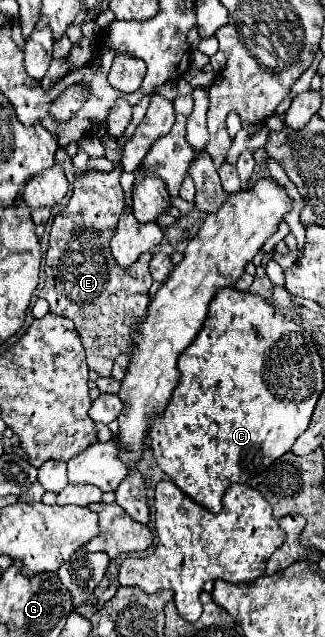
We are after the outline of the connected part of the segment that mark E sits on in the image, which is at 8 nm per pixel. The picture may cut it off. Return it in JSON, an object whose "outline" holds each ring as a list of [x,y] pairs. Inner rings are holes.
{"outline":[[[116,164],[111,172],[85,172],[75,178],[73,184],[73,196],[69,204],[55,216],[49,236],[49,250],[45,254],[45,286],[39,292],[39,298],[45,298],[51,306],[53,314],[71,318],[81,334],[83,348],[87,352],[87,364],[91,370],[95,370],[99,376],[111,376],[113,360],[119,352],[131,354],[131,324],[139,322],[139,316],[147,312],[149,304],[149,288],[153,284],[153,278],[149,274],[149,262],[152,254],[142,254],[137,262],[129,268],[119,268],[113,260],[113,254],[109,250],[109,242],[115,234],[119,216],[125,208],[125,194],[119,184],[119,174],[123,171],[122,165]]]}

